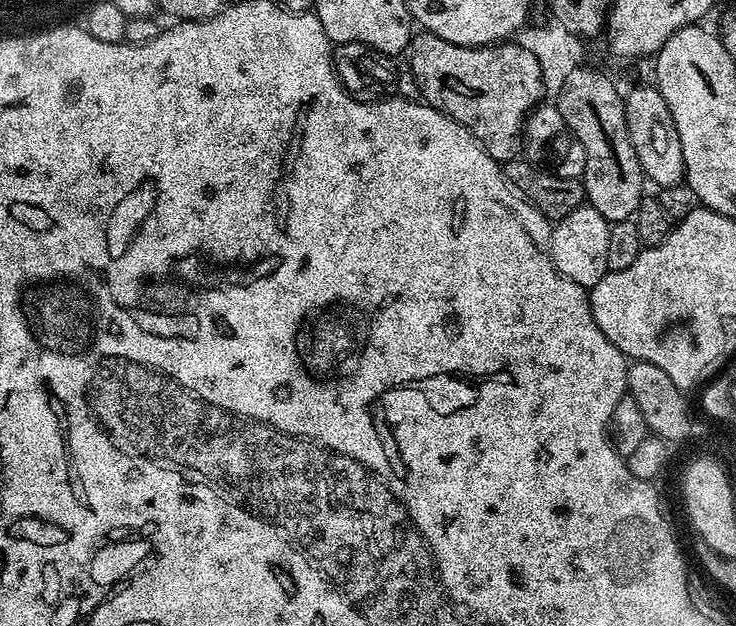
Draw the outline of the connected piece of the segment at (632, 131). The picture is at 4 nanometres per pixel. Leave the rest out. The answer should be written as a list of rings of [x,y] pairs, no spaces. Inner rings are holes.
[[[640,84],[624,96],[626,130],[630,134],[634,154],[638,154],[638,162],[645,177],[651,183],[653,180],[660,188],[672,188],[684,180],[682,142],[678,138],[678,126],[674,126],[670,106],[666,106],[666,98],[662,98],[659,88],[648,84]]]

